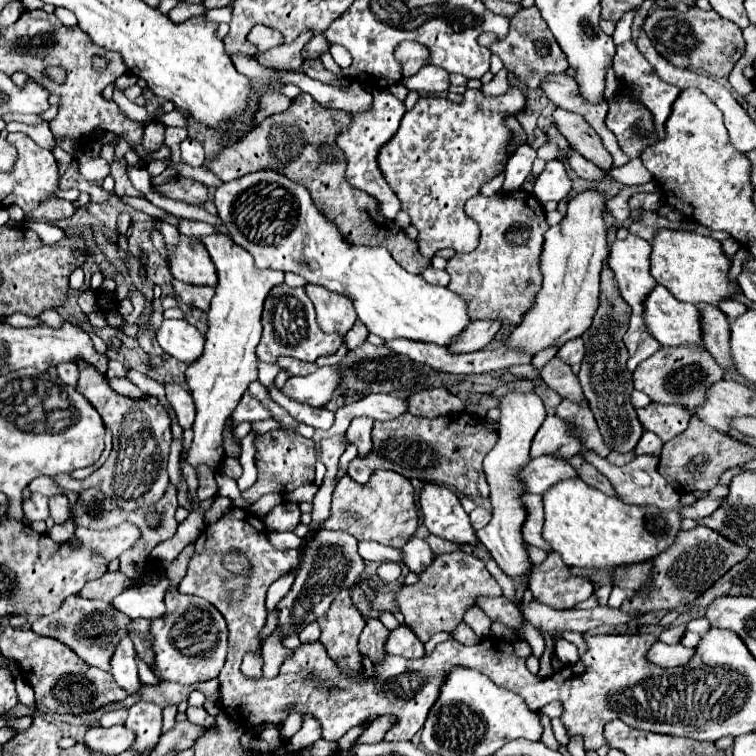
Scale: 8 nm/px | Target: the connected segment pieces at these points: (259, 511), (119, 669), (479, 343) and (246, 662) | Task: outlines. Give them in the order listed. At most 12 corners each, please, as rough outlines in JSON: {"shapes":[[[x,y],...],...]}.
{"shapes":[[[267,494],[251,506],[251,512],[263,518],[283,496]],[[125,636],[111,656],[111,674],[129,694],[141,688],[135,648]],[[477,320],[453,340],[453,354],[477,352],[495,338],[499,320]],[[247,654],[241,664],[241,672],[251,678],[261,676],[263,658]]]}

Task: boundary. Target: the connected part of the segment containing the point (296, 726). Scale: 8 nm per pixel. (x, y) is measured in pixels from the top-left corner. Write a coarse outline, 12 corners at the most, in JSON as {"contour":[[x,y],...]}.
{"contour":[[297,713],[279,726],[282,739],[296,734],[303,724]]}

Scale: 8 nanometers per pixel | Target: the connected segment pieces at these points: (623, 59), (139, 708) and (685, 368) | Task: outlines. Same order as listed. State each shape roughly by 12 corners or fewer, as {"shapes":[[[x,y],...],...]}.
{"shapes":[[[631,40],[617,46],[613,70],[641,90],[641,102],[663,124],[679,88],[659,80]],[[149,702],[129,708],[131,750],[143,754],[161,736],[162,710]],[[661,346],[633,372],[653,402],[699,406],[721,378],[701,346]]]}

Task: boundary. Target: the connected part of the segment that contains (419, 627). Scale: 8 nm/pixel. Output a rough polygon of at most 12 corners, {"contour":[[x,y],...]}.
{"contour":[[437,556],[395,602],[427,642],[453,632],[483,596],[501,596],[485,566]]}

